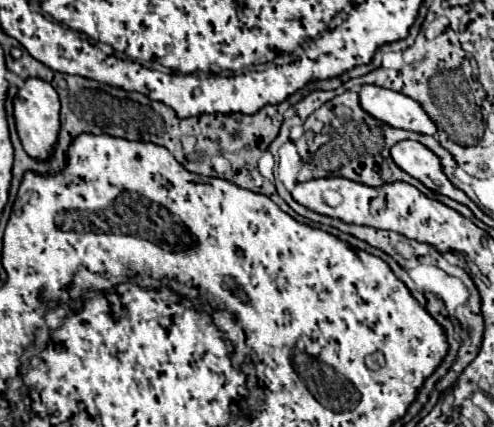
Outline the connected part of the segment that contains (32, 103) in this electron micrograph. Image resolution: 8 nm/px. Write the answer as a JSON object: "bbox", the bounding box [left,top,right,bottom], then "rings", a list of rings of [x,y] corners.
{"bbox":[13,77,61,161],"rings":[[[31,77],[25,81],[25,87],[21,87],[21,91],[17,93],[13,107],[15,107],[13,115],[15,115],[17,133],[23,143],[25,153],[37,161],[49,161],[53,157],[53,151],[57,145],[57,135],[61,129],[57,91],[51,85],[47,85],[47,81]]]}

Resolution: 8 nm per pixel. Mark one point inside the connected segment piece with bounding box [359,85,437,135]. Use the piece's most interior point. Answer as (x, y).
(395, 109)

